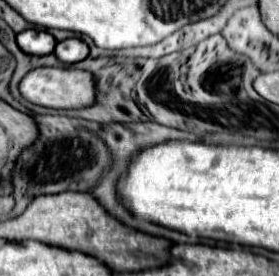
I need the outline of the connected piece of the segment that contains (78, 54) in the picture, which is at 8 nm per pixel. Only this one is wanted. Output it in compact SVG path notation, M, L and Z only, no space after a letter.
M67 38L67 40L61 40L57 44L55 56L63 64L77 64L89 56L89 46L79 38Z

